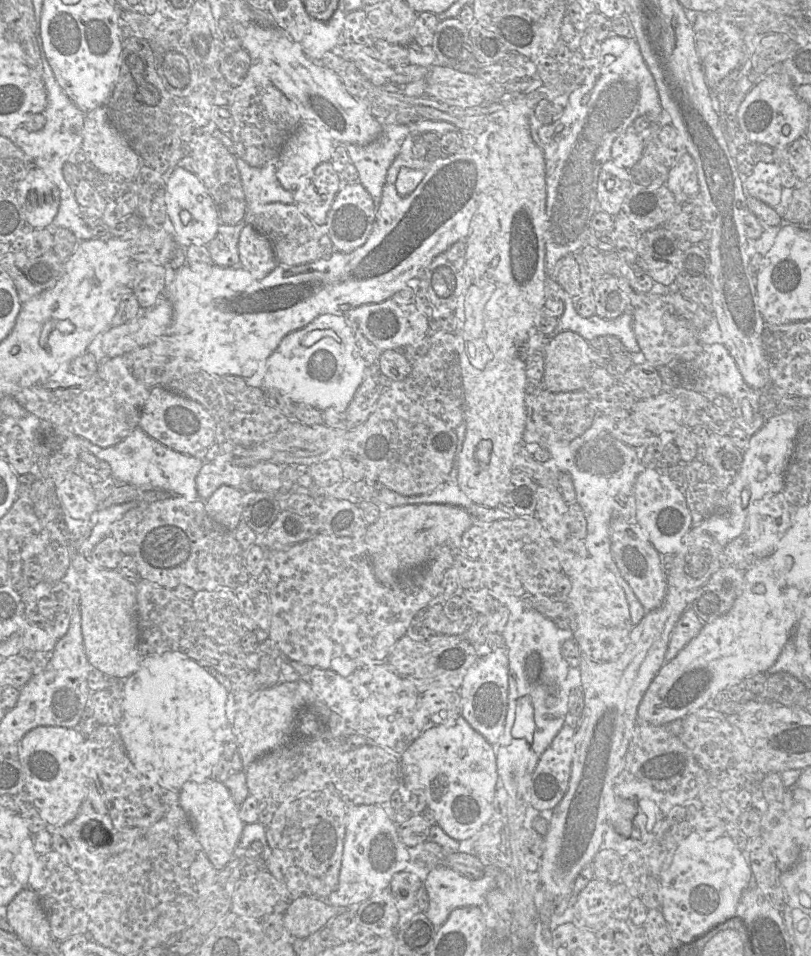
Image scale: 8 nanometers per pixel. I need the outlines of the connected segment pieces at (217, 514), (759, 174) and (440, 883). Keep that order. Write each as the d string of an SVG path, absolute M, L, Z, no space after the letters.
M223 485L205 501L209 516L224 528L235 531L242 520L244 493Z
M759 161L752 172L744 178L743 185L748 195L776 207L782 200L782 185L779 169L772 163Z
M441 864L430 868L423 885L429 897L429 906L424 913L437 930L437 927L444 924L454 909L464 906L481 906L485 902L486 894L496 887L496 881L493 877L486 875L479 879L470 879Z

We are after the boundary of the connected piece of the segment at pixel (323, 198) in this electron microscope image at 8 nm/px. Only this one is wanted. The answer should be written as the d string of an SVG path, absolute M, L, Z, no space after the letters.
M323 162L293 192L295 204L314 224L326 224L328 212L342 186L340 173L333 164Z

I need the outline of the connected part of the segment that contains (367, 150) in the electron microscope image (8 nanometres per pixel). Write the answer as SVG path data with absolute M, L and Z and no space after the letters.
M420 118L417 122L407 125L383 124L380 136L367 145L346 144L351 162L356 166L359 173L359 182L365 187L373 198L377 208L380 205L383 187L386 181L387 172L393 160L400 153L401 145L406 137L411 134L423 134L425 132L436 132L443 135L447 132L457 132L458 129L453 124L446 121L436 121Z

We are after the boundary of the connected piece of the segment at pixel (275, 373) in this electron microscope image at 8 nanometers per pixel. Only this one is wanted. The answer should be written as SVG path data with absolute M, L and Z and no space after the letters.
M324 314L281 340L265 363L261 388L278 390L295 404L307 404L320 411L333 408L345 413L368 366L347 318Z

